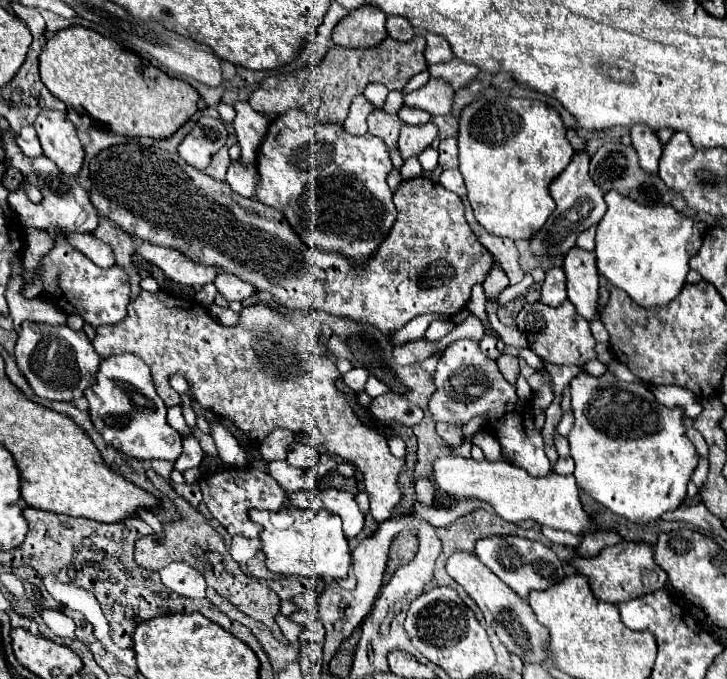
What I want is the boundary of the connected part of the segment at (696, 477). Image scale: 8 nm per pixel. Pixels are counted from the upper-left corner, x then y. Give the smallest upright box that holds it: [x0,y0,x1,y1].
[693,459,707,491]

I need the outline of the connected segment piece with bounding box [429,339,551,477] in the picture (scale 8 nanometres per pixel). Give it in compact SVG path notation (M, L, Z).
M461 339L451 343L441 353L435 369L435 385L437 393L429 401L429 411L435 421L465 425L473 417L486 417L486 429L499 439L499 443L503 445L503 455L511 463L527 469L529 475L535 477L547 475L551 471L551 463L543 451L543 437L535 431L529 403L519 399L515 387L505 381L505 377L497 369L497 363L479 349L477 341Z

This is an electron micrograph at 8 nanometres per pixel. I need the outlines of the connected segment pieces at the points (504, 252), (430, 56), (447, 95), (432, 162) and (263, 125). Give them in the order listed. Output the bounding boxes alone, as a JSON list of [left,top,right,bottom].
[[463,197,525,285],[425,33,453,65],[405,79,453,115],[419,147,437,171],[233,101,269,165]]

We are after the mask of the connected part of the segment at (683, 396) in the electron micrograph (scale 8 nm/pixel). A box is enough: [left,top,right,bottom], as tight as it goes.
[649,385,703,419]

